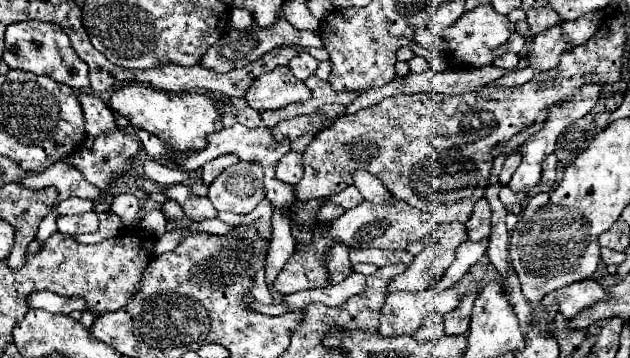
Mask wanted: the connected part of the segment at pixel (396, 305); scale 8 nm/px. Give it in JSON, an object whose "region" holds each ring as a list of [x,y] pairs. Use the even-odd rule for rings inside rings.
{"region":[[[454,287],[442,291],[442,293],[408,293],[398,291],[390,293],[384,299],[384,305],[380,309],[380,335],[384,337],[396,337],[396,335],[412,335],[422,323],[426,315],[434,313],[450,313],[458,307],[460,295]]]}

